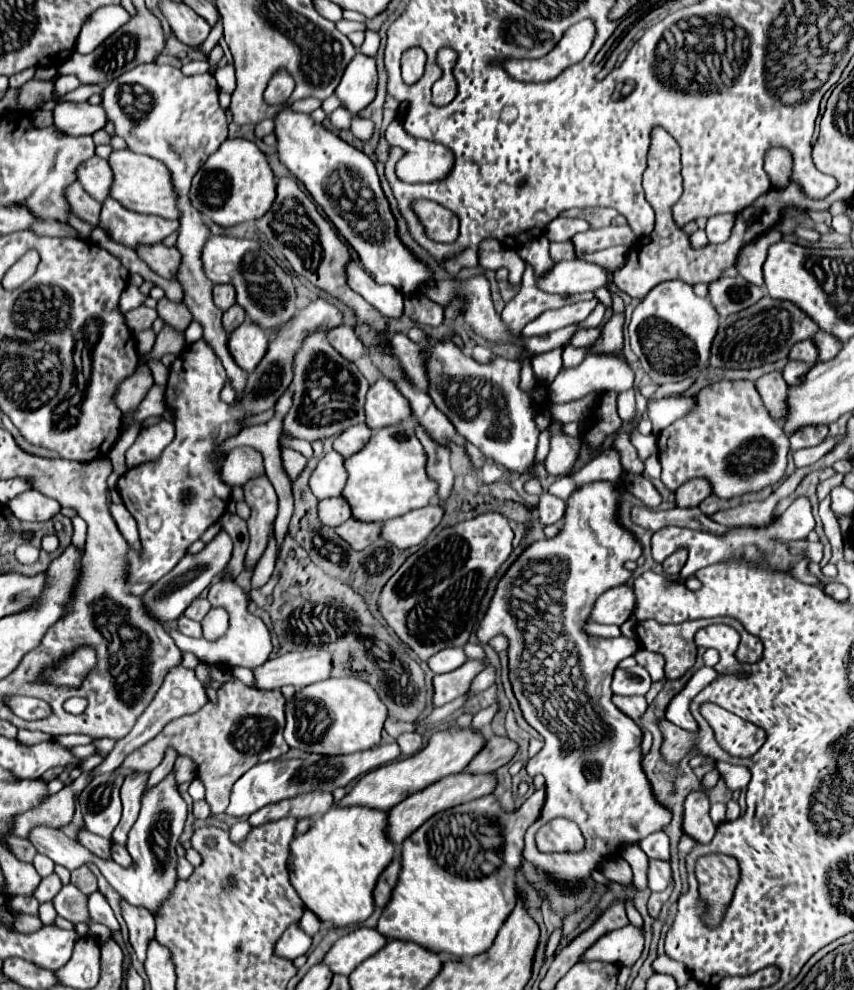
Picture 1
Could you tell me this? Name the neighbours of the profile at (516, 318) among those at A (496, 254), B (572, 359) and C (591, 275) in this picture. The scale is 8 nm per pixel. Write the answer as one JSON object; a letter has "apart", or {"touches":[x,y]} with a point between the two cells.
{"A":{"touches":[523,272]},"B":"apart","C":{"touches":[561,293]}}

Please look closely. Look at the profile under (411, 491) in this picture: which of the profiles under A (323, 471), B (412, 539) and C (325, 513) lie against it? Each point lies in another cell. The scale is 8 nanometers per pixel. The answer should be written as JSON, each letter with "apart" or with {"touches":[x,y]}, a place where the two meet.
{"A":{"touches":[347,476]},"B":{"touches":[409,511]},"C":{"touches":[348,504]}}

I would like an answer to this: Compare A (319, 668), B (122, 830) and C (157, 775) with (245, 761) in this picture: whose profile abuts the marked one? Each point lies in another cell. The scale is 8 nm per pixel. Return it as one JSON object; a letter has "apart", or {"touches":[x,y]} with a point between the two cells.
{"A":{"touches":[265,689]},"B":{"touches":[142,771]},"C":{"touches":[163,757]}}

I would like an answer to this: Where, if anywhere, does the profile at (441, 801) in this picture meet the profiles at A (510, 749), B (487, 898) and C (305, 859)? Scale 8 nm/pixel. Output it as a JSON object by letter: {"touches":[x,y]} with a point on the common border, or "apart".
{"A":{"touches":[478,773]},"B":{"touches":[443,811]},"C":{"touches":[387,831]}}

